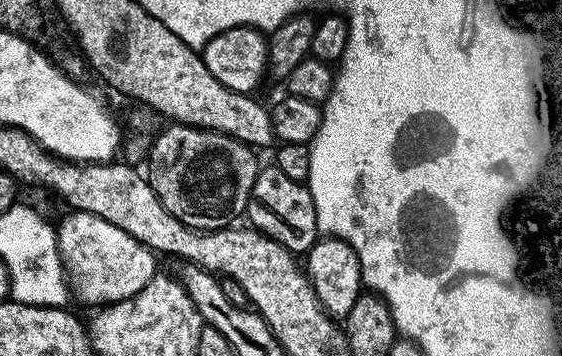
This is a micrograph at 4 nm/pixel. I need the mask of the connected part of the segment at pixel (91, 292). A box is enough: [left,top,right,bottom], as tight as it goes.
[56,210,158,306]

